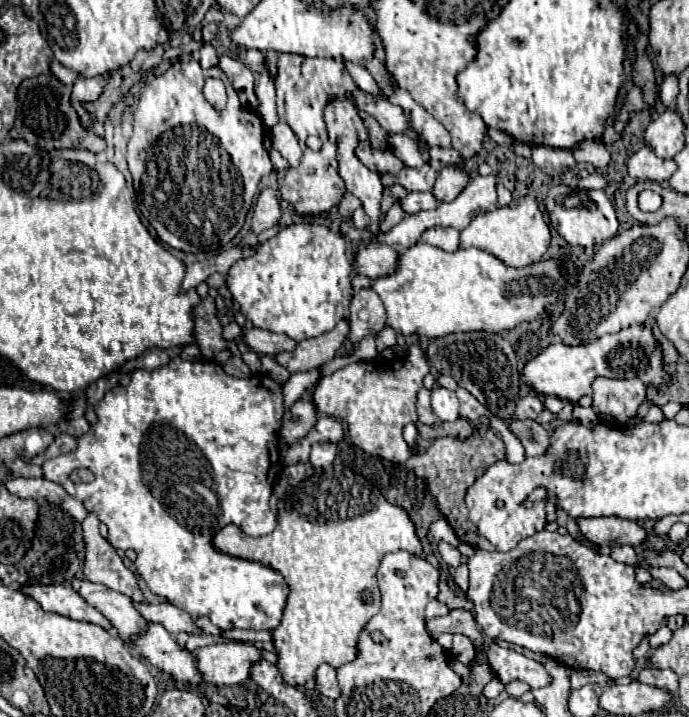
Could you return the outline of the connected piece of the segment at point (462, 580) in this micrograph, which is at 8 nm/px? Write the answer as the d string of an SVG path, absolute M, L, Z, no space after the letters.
M460 565L460 567L454 571L454 581L456 581L456 585L460 587L460 591L466 593L466 589L468 589L468 567L466 567L466 565Z

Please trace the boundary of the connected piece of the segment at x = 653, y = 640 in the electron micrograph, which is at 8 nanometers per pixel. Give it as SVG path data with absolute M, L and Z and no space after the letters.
M664 623L664 627L662 627L660 631L656 631L656 633L648 639L648 643L650 643L650 647L660 647L660 645L668 643L670 637L672 637L672 631L670 631L670 629L666 627L666 623Z

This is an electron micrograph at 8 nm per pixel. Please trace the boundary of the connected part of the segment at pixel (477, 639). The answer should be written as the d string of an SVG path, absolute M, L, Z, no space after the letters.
M454 609L442 619L430 619L426 627L432 637L438 637L442 633L462 633L462 635L468 635L476 647L484 643L482 633L478 631L478 625L468 609Z

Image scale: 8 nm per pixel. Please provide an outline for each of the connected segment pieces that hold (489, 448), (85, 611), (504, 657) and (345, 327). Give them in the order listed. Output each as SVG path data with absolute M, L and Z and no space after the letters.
M478 425L474 427L474 433L466 439L458 439L458 437L440 437L436 439L426 451L424 455L412 455L408 459L408 467L418 475L418 477L426 477L430 479L430 491L432 497L438 505L438 509L444 513L444 517L448 519L448 523L454 527L456 535L472 545L474 549L492 549L492 545L488 541L484 541L484 537L478 533L478 529L474 527L474 523L468 519L468 511L464 505L464 495L466 489L498 459L504 459L504 443L500 437L494 435L494 431L488 425Z
M28 585L20 587L20 591L34 597L44 611L52 611L76 621L88 621L106 631L112 629L112 623L96 607L86 603L70 585Z
M490 643L487 651L487 661L496 673L496 677L506 685L512 681L528 683L532 689L546 687L552 683L548 671L542 667L542 663L524 657L518 651L504 649L496 643Z
M342 319L332 331L328 331L320 337L300 341L296 345L296 349L290 353L278 353L276 361L282 367L286 367L290 373L322 367L324 363L328 363L336 355L336 351L346 341L348 333L350 333L350 325L346 319Z

